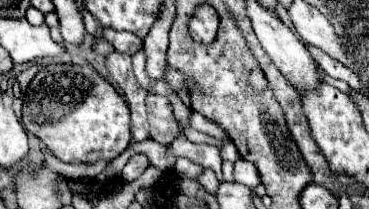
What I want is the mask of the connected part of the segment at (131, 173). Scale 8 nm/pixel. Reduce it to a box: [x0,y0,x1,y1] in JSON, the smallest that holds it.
[122,154,150,182]

